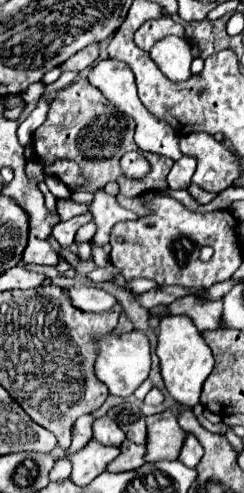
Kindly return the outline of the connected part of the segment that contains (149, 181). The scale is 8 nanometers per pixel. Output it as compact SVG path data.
M79 78L71 86L59 90L57 96L49 102L47 120L37 128L37 136L33 134L31 144L35 150L35 142L37 142L35 156L41 164L53 162L59 158L69 158L81 166L81 172L93 172L93 176L87 176L87 182L89 182L87 192L95 192L95 188L103 188L107 182L117 182L121 188L121 194L129 198L135 198L153 190L165 190L167 174L173 166L173 160L169 158L157 156L157 166L153 166L139 180L127 178L121 172L121 166L119 166L121 156L125 152L135 150L133 130L135 130L135 124L129 116L121 114L115 106L111 106L107 98L95 86L91 86L85 78Z

